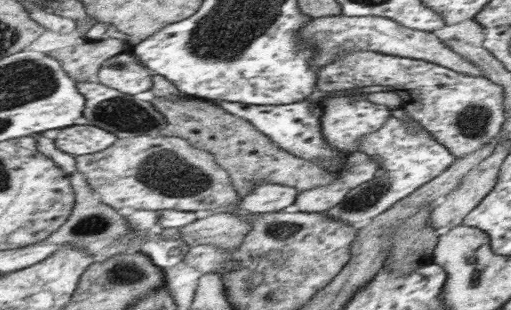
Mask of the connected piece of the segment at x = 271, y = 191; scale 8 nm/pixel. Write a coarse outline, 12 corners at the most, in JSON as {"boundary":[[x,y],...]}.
{"boundary":[[272,182],[256,184],[239,202],[259,213],[286,210],[298,190]]}

